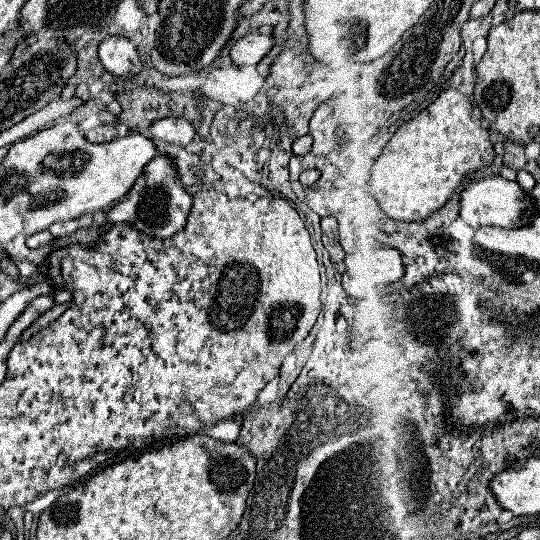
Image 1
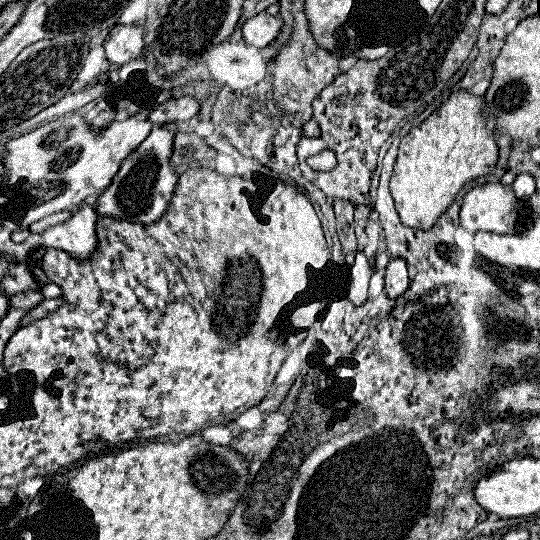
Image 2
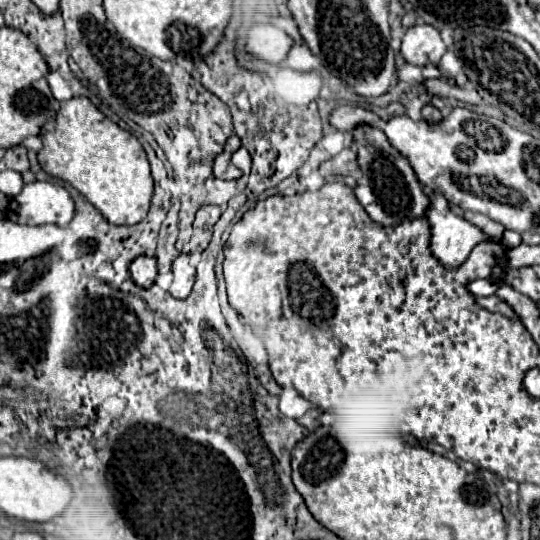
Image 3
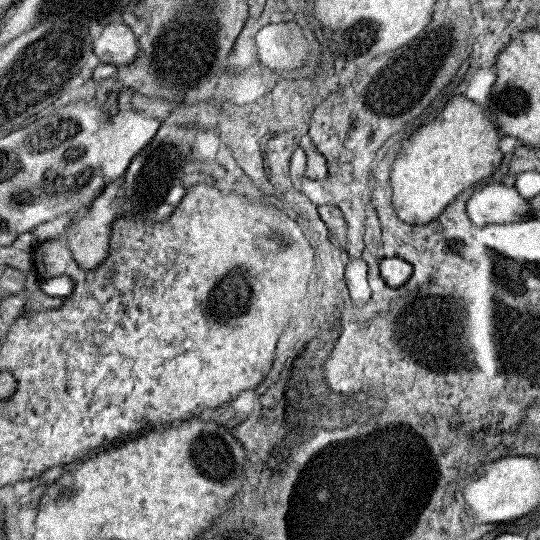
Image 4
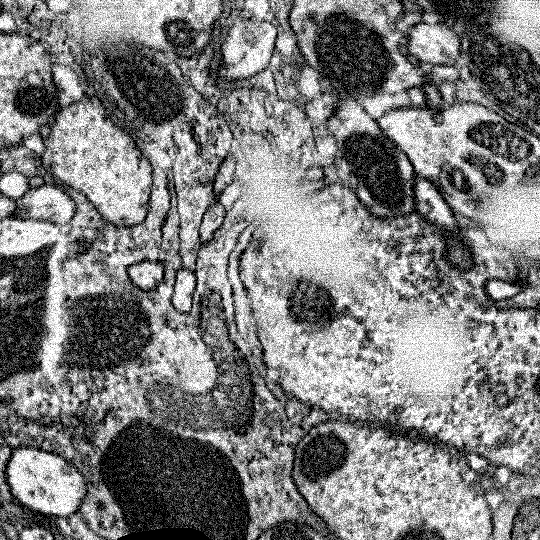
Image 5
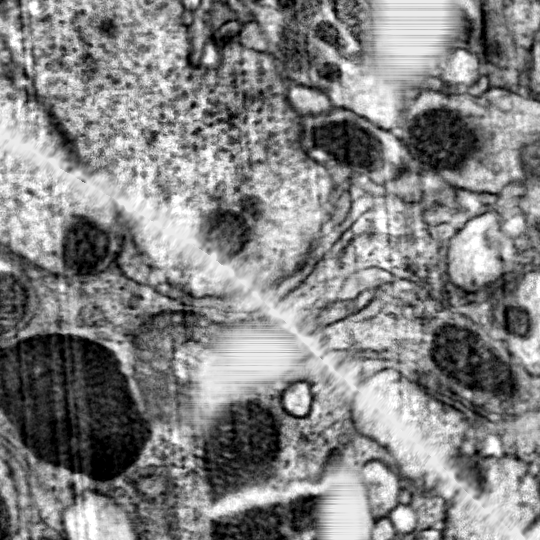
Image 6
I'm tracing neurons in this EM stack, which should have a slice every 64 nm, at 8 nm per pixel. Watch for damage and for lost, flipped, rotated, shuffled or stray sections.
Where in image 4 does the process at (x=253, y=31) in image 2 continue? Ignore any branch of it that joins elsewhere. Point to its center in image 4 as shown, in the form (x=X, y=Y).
(x=280, y=46)

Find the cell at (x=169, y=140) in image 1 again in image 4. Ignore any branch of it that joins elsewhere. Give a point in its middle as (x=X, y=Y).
(x=201, y=115)

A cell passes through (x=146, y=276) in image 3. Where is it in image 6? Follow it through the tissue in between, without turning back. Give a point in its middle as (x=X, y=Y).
(x=296, y=400)

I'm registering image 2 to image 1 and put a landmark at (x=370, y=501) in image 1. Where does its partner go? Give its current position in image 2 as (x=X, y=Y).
(x=370, y=495)

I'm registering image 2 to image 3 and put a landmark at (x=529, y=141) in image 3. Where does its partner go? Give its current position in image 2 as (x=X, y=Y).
(x=8, y=145)

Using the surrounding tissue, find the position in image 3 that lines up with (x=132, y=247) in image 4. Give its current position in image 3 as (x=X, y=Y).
(x=407, y=247)

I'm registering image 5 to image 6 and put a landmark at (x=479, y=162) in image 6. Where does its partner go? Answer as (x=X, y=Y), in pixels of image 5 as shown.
(x=321, y=31)

